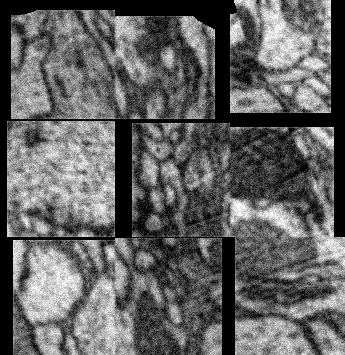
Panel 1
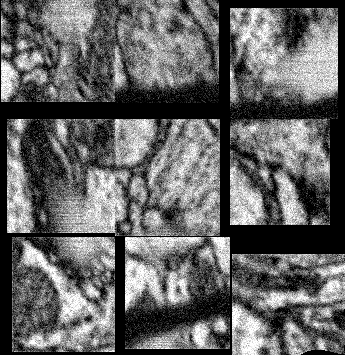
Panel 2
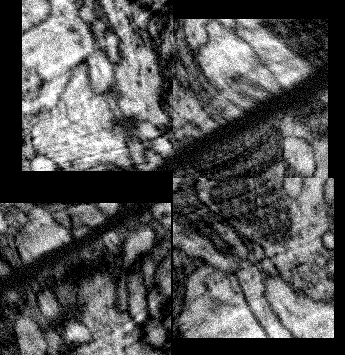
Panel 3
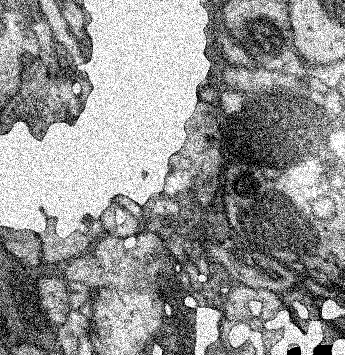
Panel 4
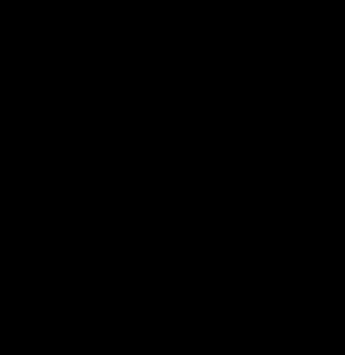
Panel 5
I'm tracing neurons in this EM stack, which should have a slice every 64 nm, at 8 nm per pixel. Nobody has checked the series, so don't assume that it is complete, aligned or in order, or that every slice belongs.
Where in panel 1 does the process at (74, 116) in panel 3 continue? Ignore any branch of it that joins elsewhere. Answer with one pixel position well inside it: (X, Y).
(63, 166)

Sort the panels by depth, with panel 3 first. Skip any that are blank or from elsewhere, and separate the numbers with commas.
3, 4, 1, 2

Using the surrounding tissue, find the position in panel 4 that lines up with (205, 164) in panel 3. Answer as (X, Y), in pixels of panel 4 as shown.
(241, 148)

